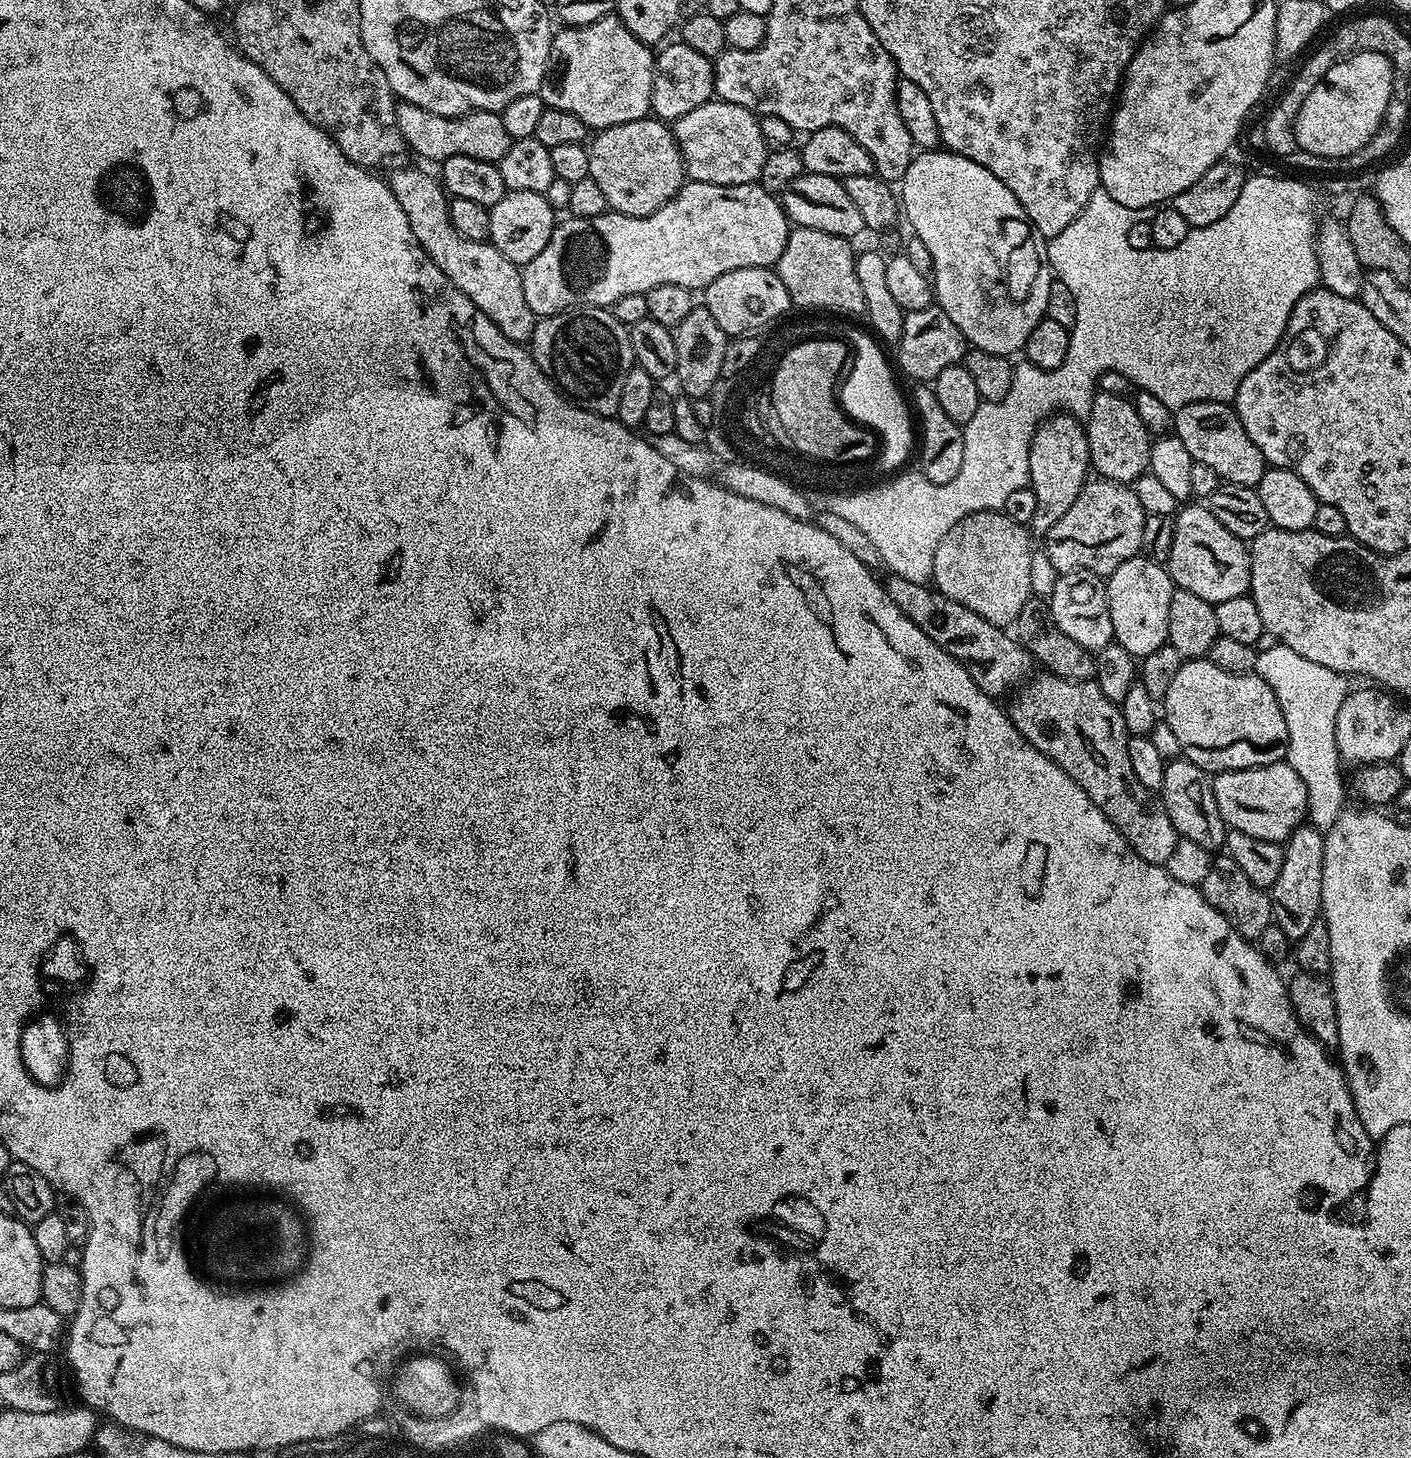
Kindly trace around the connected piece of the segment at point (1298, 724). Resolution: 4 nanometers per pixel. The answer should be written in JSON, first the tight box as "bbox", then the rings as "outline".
{"bbox":[1255,642,1350,826],"outline":[[[1272,642],[1269,648],[1260,648],[1256,654],[1255,671],[1264,677],[1274,690],[1286,718],[1286,753],[1289,763],[1295,766],[1300,777],[1308,787],[1307,815],[1312,815],[1311,823],[1327,826],[1340,815],[1345,807],[1344,772],[1338,742],[1336,741],[1336,723],[1338,706],[1342,706],[1350,691],[1349,677],[1335,672],[1327,664],[1306,658],[1283,642]]]}

